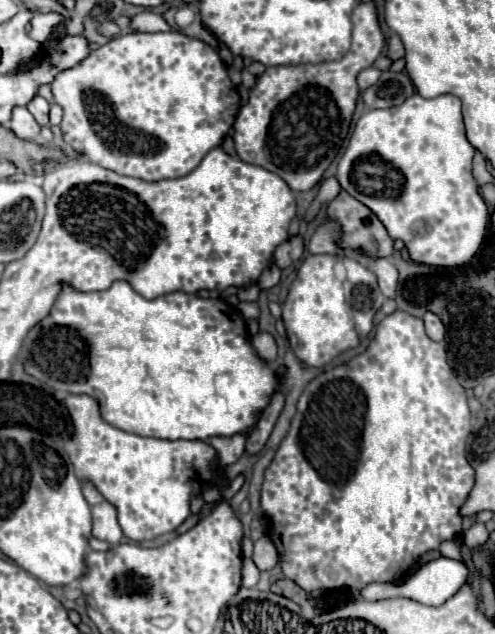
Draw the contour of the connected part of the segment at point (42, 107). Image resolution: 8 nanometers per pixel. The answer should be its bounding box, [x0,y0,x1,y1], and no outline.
[28,95,48,125]

